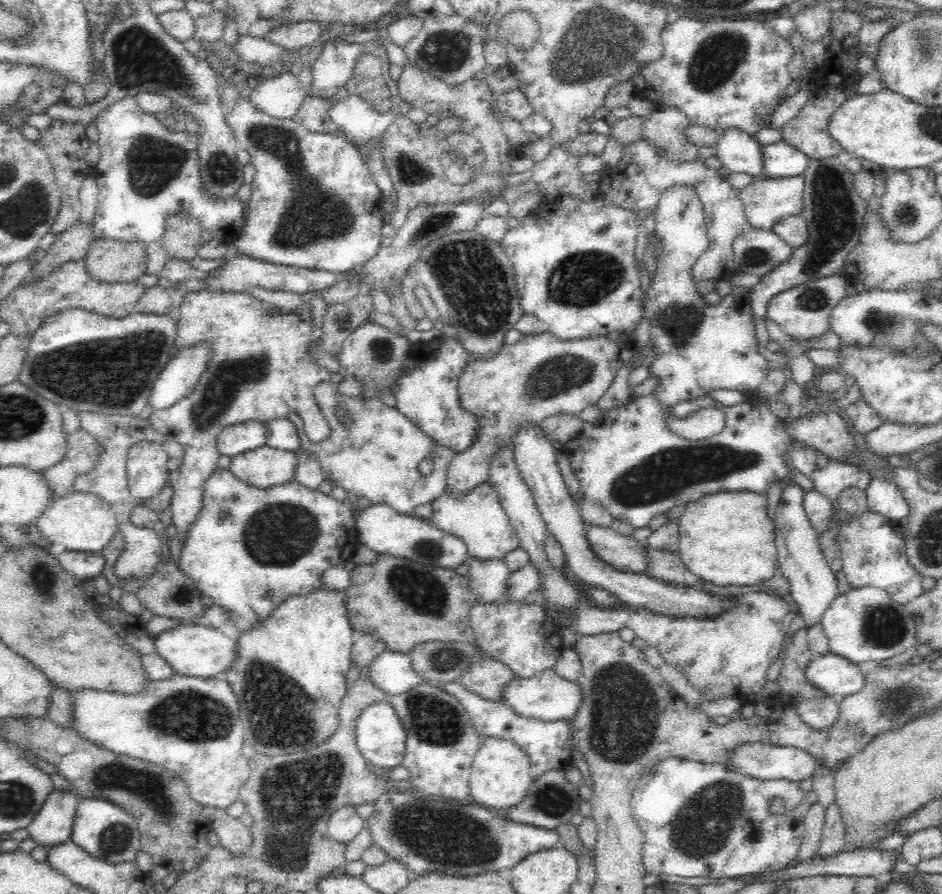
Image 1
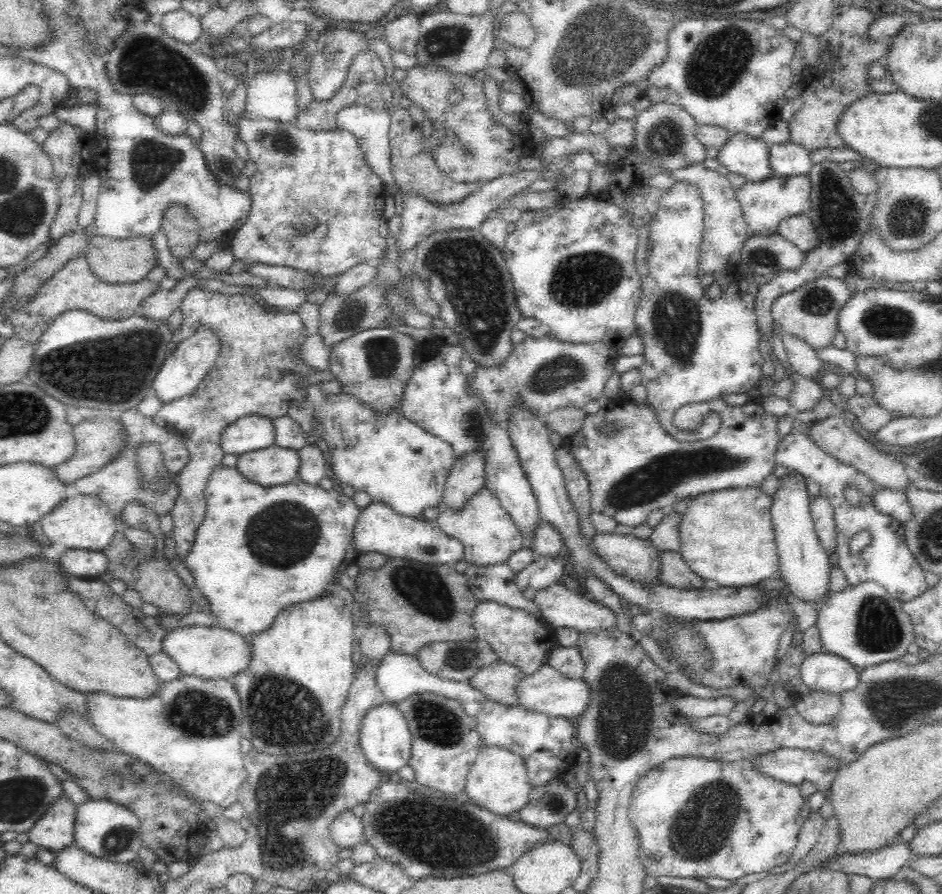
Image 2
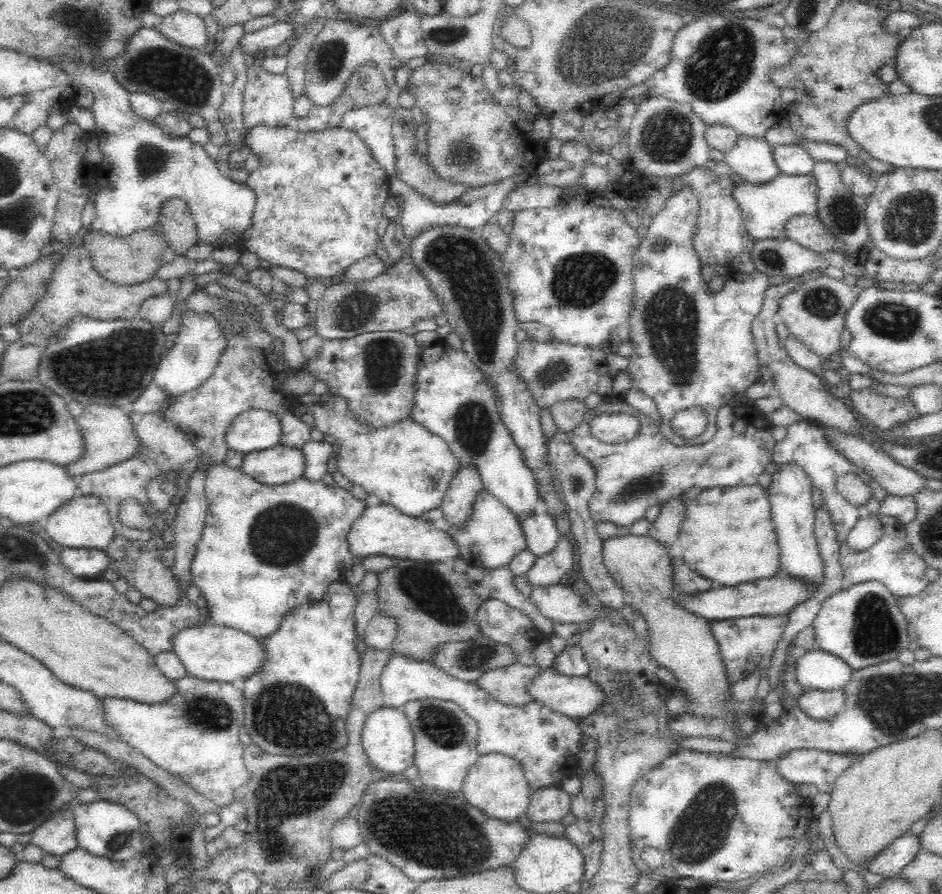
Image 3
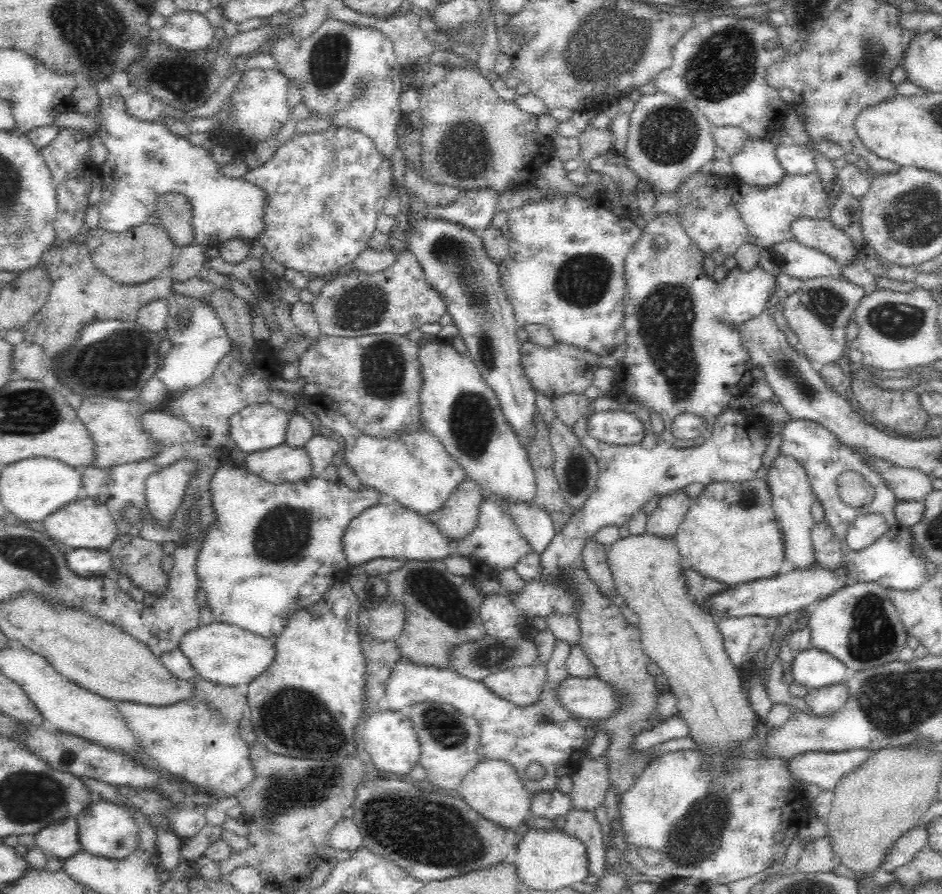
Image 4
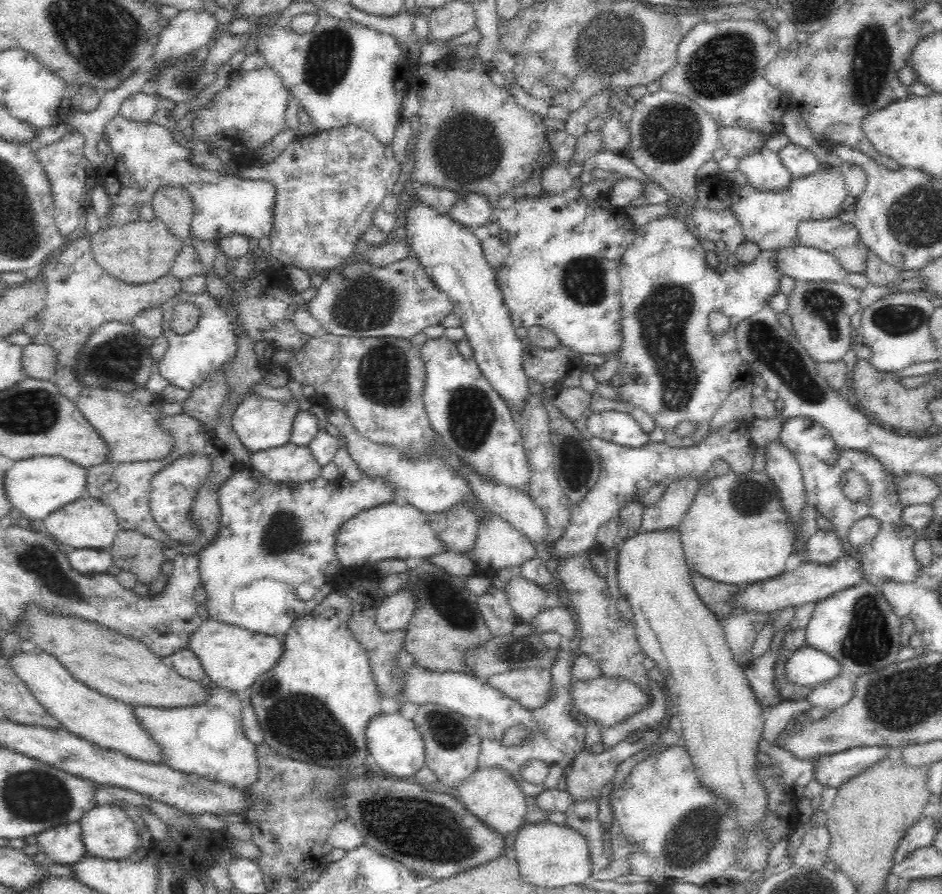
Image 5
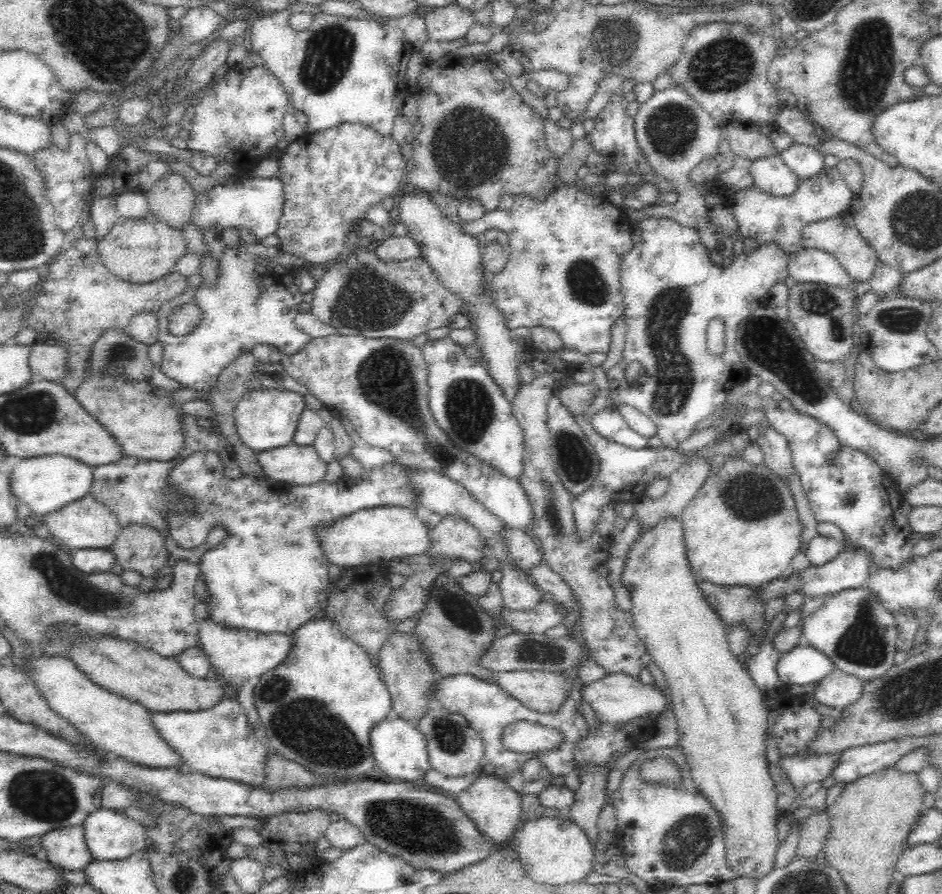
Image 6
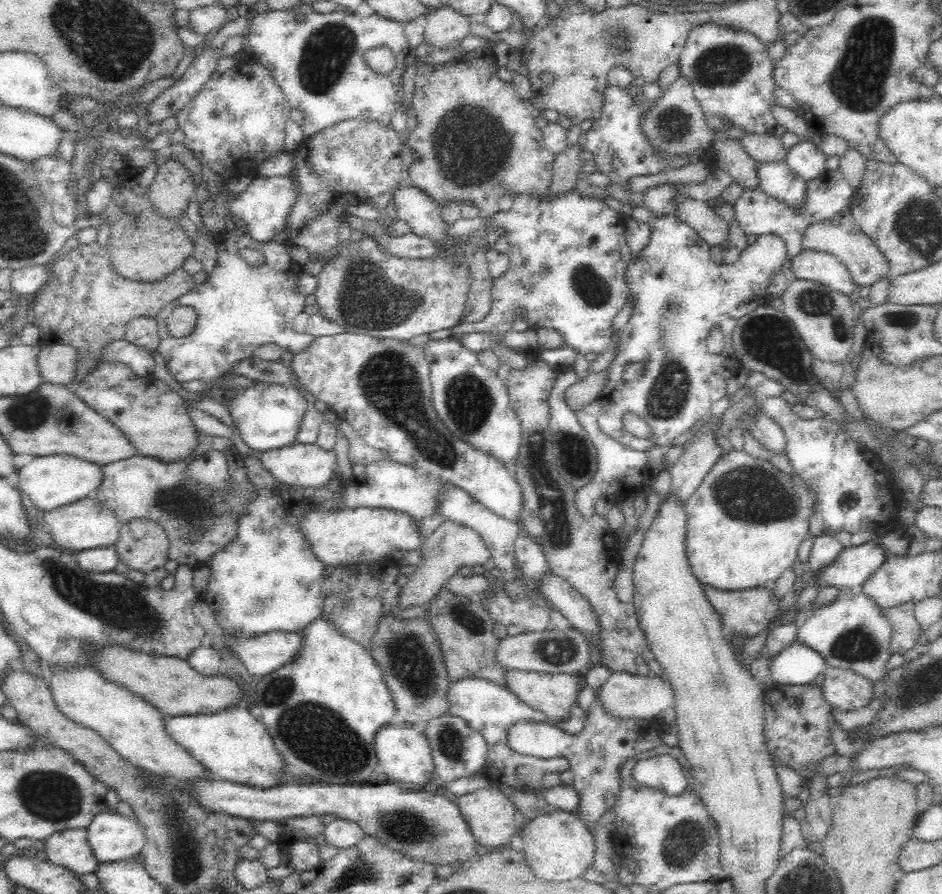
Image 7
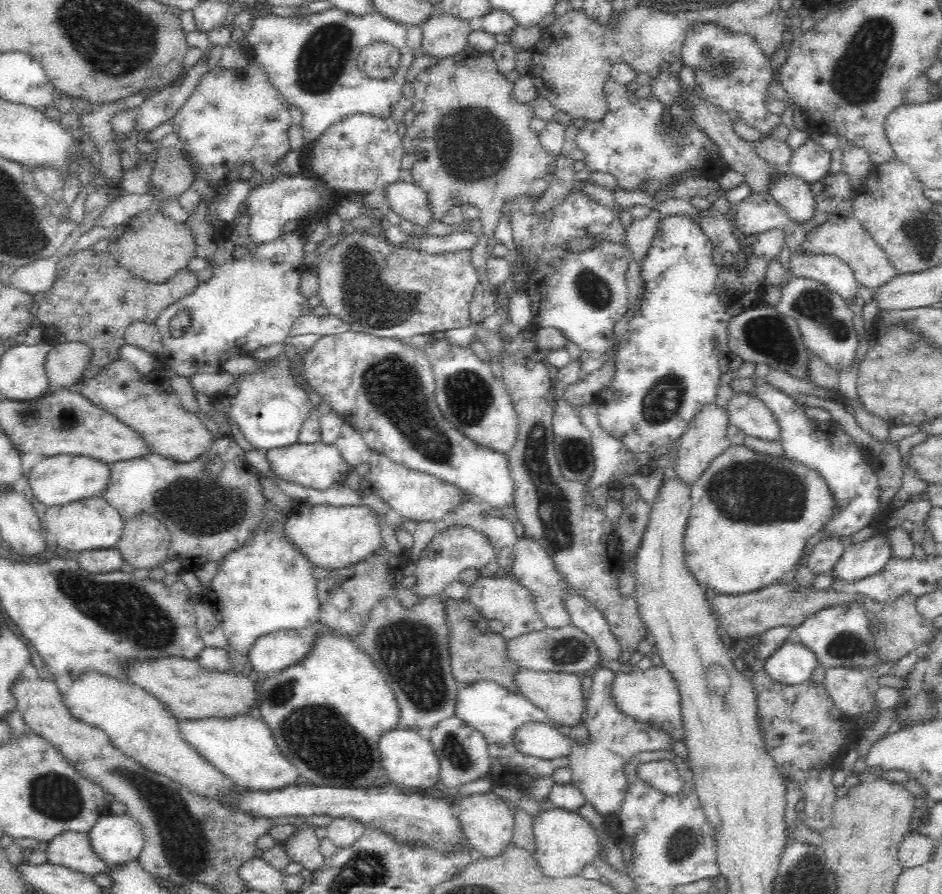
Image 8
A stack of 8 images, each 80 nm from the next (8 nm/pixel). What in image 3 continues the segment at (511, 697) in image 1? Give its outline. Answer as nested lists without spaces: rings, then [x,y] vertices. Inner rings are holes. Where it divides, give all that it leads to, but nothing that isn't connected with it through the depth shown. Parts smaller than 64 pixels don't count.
[[[551,667],[544,671],[529,689],[534,701],[544,701],[550,709],[578,720],[592,716],[604,706],[606,695],[598,682],[588,677],[565,676]]]

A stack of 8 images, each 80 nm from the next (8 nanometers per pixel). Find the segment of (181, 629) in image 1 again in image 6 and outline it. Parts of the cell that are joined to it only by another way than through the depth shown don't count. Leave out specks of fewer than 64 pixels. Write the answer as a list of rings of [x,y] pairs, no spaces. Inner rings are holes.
[[[210,621],[201,622],[201,640],[199,647],[213,660],[212,668],[216,678],[221,679],[227,686],[240,689],[243,681],[255,681],[273,668],[280,666],[289,658],[297,640],[296,633],[256,633],[239,629],[226,629]]]

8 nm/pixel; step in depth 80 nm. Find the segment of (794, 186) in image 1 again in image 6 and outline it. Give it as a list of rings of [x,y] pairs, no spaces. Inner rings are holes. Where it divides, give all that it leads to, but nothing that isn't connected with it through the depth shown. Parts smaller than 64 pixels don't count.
[[[836,167],[823,170],[818,175],[801,180],[798,193],[794,197],[776,197],[765,194],[752,186],[735,191],[727,204],[732,217],[737,222],[737,230],[743,238],[752,237],[756,242],[778,241],[789,255],[802,250],[802,228],[812,222],[844,214],[849,211],[855,193],[852,192]]]

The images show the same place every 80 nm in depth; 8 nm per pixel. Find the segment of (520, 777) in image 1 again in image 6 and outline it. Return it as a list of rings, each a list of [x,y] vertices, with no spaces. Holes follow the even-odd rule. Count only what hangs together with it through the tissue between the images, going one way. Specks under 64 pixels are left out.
[[[482,774],[470,786],[453,796],[466,816],[474,823],[475,828],[489,844],[500,844],[512,838],[520,823],[521,816],[520,793],[508,788],[492,774]]]

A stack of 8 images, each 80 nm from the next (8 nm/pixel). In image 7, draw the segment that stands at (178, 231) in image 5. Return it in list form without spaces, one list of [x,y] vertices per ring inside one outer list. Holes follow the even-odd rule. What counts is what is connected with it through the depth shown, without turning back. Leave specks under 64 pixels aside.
[[[168,154],[168,160],[158,166],[155,180],[148,188],[147,198],[156,214],[177,220],[186,213],[191,198],[196,196],[195,184],[187,166]]]

